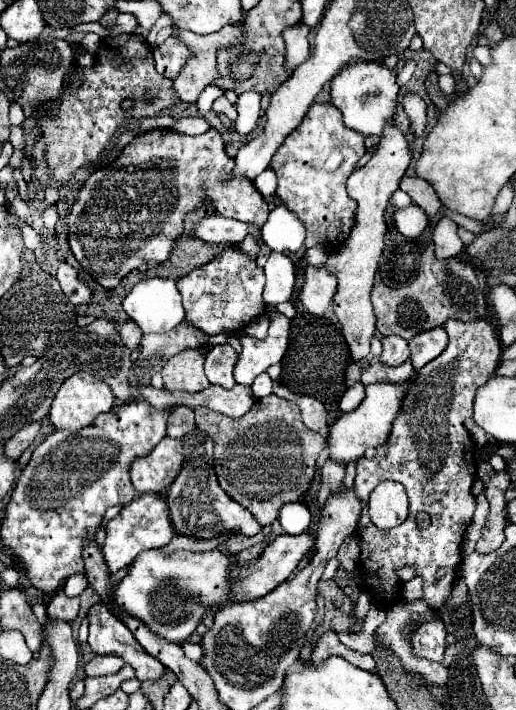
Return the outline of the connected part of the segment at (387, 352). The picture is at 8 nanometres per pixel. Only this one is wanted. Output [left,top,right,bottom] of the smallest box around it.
[380,335,410,365]

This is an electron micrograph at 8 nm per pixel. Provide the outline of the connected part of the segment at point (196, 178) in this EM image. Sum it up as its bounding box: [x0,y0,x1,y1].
[68,129,268,289]

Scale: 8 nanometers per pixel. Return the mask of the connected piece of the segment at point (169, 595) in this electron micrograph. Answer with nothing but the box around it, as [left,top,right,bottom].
[108,533,314,645]

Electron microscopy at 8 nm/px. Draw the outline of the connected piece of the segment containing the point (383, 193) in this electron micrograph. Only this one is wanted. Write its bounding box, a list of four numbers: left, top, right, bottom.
[326,121,412,361]

